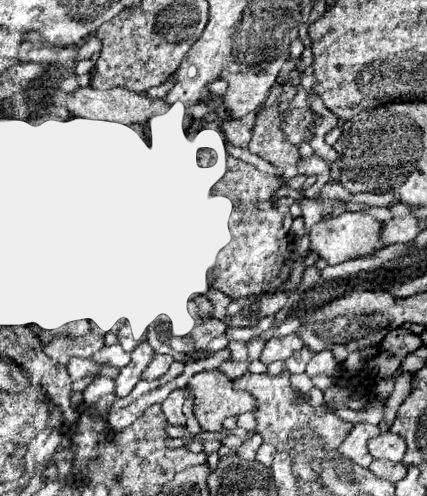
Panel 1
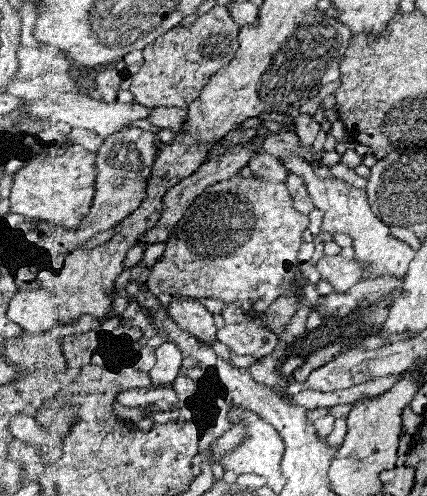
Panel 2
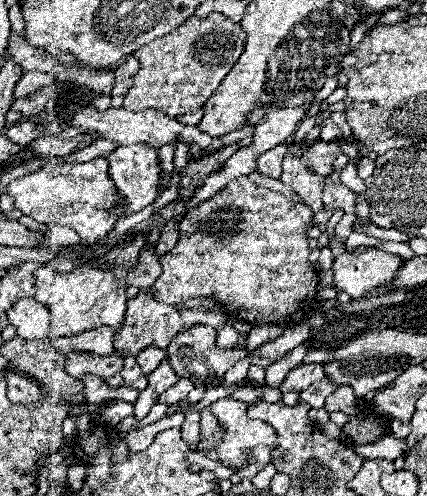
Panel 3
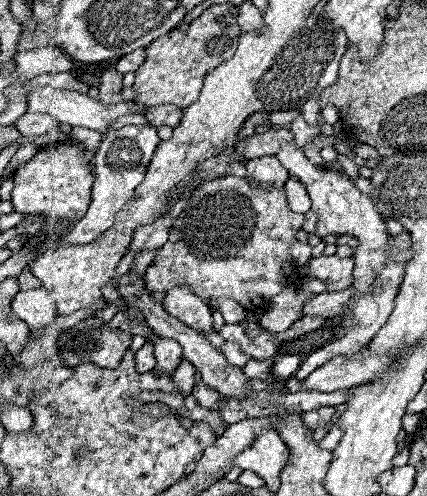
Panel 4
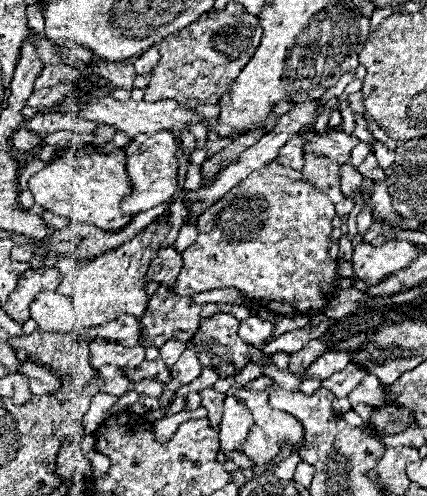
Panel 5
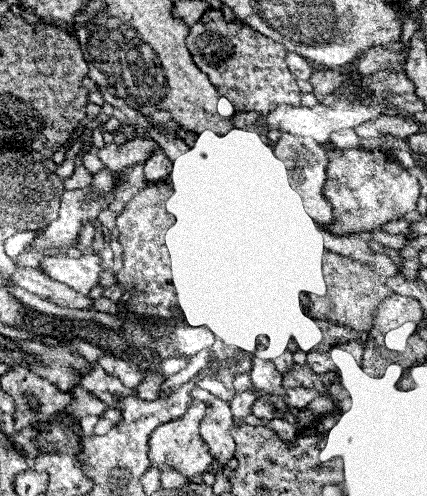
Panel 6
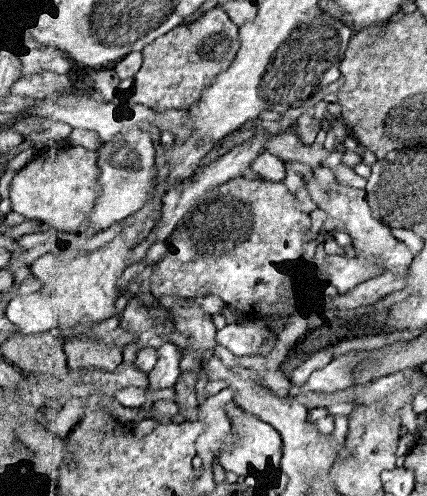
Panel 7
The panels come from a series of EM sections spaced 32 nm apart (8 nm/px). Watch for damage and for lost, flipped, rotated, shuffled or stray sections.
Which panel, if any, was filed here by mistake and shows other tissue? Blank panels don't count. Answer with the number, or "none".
none

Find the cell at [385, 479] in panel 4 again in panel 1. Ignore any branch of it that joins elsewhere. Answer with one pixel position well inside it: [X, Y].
[389, 446]

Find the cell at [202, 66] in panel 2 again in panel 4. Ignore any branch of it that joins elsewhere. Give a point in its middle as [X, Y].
[175, 68]

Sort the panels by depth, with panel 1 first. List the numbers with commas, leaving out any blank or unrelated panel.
1, 3, 5, 6, 7, 2, 4

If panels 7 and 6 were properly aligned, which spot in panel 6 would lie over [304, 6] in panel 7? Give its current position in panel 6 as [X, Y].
[123, 7]

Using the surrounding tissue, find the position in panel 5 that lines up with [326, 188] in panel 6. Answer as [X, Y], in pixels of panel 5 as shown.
[123, 181]

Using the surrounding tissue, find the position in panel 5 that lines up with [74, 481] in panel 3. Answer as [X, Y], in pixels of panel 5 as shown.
[99, 475]

